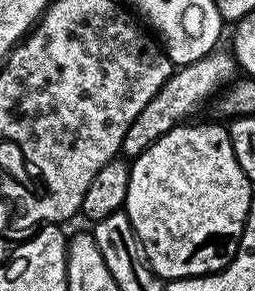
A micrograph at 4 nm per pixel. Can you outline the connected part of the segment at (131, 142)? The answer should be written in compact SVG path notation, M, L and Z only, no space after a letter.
M212 51L196 62L181 65L177 71L171 74L168 82L164 82L164 86L160 86L156 98L152 98L152 102L148 102L148 106L144 106L144 110L140 110L140 114L136 114L136 122L132 122L128 134L124 134L121 150L123 157L133 158L144 150L148 150L148 146L152 146L161 136L168 134L168 130L189 121L193 117L190 115L214 91L217 93L219 90L225 89L235 79L236 61L229 51L222 51Z

